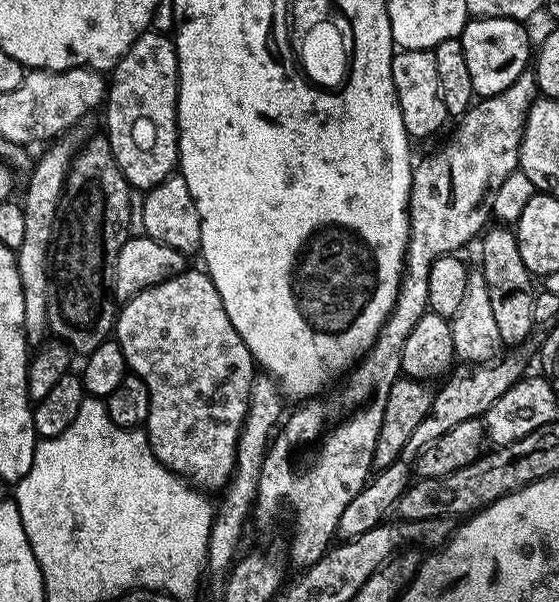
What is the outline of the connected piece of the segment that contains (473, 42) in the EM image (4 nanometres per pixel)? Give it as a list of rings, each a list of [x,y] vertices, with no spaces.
[[[471,17],[467,21],[460,37],[464,48],[464,60],[468,64],[468,73],[472,76],[472,88],[478,98],[491,98],[504,92],[521,74],[527,73],[532,62],[532,46],[530,50],[530,34],[526,28],[523,23],[511,18]]]

